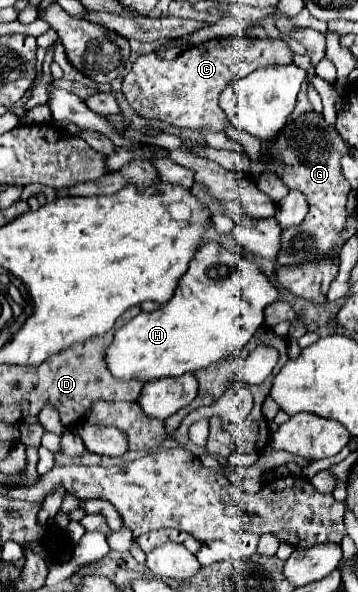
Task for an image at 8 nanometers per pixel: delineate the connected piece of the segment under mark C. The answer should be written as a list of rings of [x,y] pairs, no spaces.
[[[247,36],[213,38],[181,52],[175,60],[159,60],[155,52],[139,56],[123,78],[123,94],[145,118],[157,118],[193,130],[225,130],[227,118],[217,104],[219,92],[229,84],[229,80],[247,76],[261,66],[273,64],[291,64],[291,50],[281,40]]]

